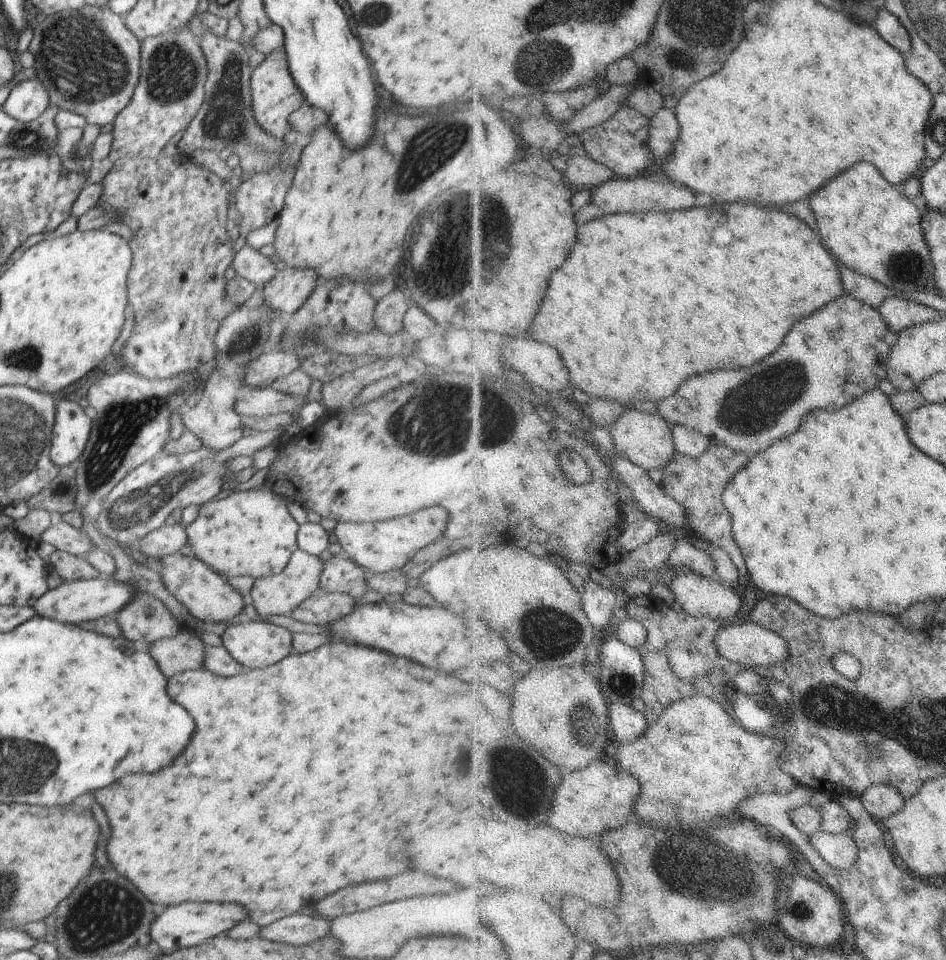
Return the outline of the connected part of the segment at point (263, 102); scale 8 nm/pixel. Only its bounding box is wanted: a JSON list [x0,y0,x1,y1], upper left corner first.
[250,50,304,139]

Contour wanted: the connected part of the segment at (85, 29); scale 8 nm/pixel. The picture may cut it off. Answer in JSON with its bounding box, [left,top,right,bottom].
[29,6,141,126]

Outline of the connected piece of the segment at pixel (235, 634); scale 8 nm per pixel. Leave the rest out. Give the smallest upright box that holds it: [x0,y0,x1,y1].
[221,620,294,668]

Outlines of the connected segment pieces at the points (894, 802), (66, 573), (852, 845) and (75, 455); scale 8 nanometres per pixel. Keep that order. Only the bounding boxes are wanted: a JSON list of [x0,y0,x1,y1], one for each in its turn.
[[861,784,908,821],[50,551,102,582],[812,831,859,870],[50,400,91,468]]

